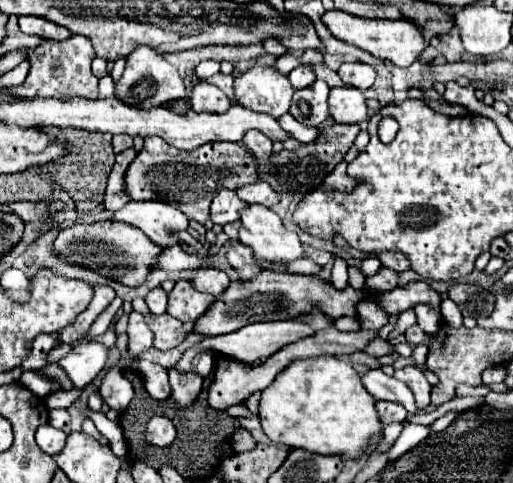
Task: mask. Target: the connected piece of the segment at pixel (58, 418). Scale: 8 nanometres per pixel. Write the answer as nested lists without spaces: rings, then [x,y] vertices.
[[[53,409],[53,411],[49,413],[49,423],[51,423],[53,427],[57,427],[57,429],[63,429],[63,427],[69,423],[69,413],[67,413],[67,409]]]

